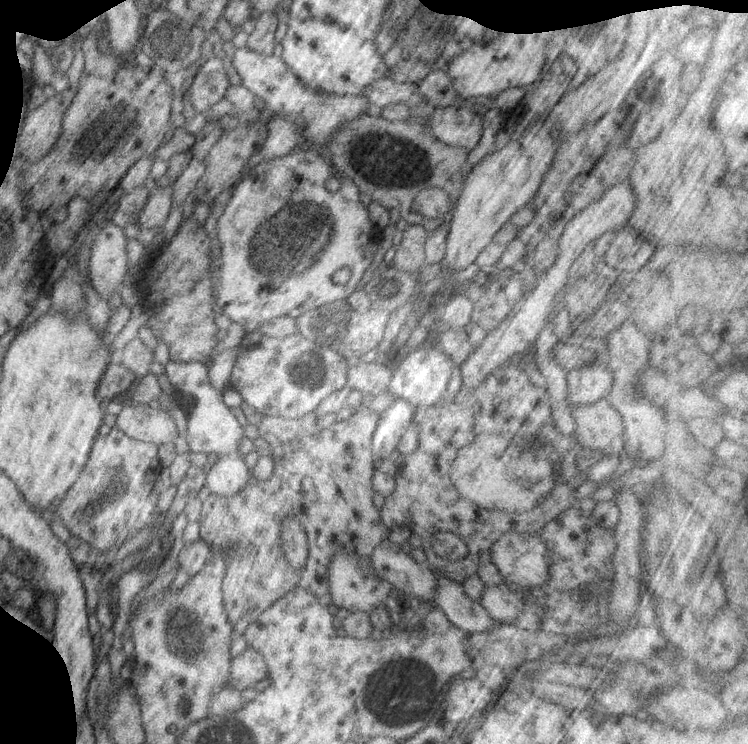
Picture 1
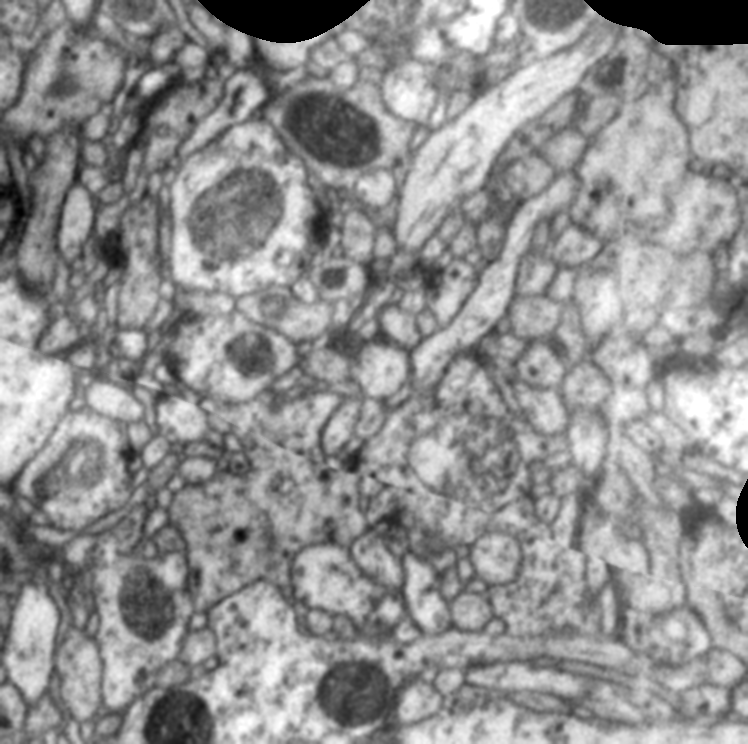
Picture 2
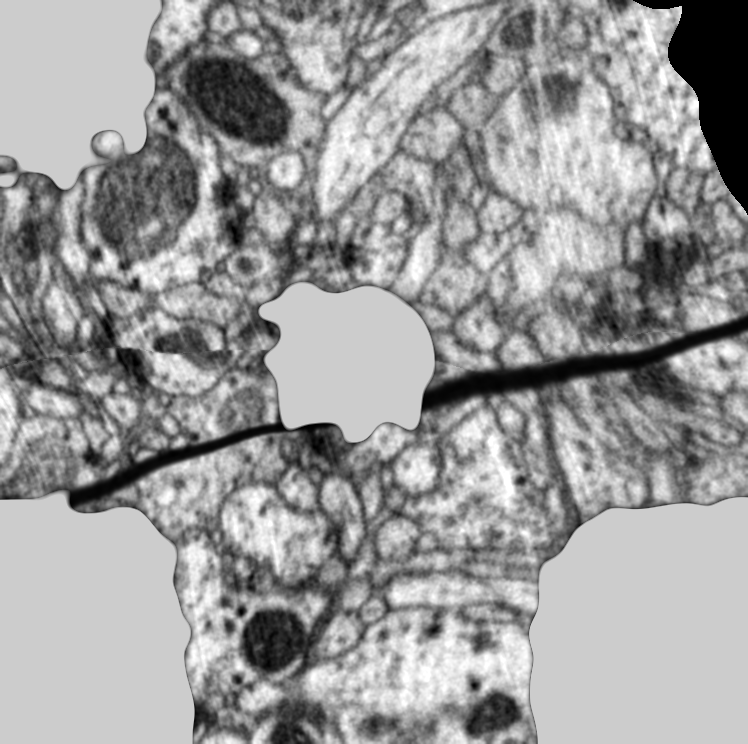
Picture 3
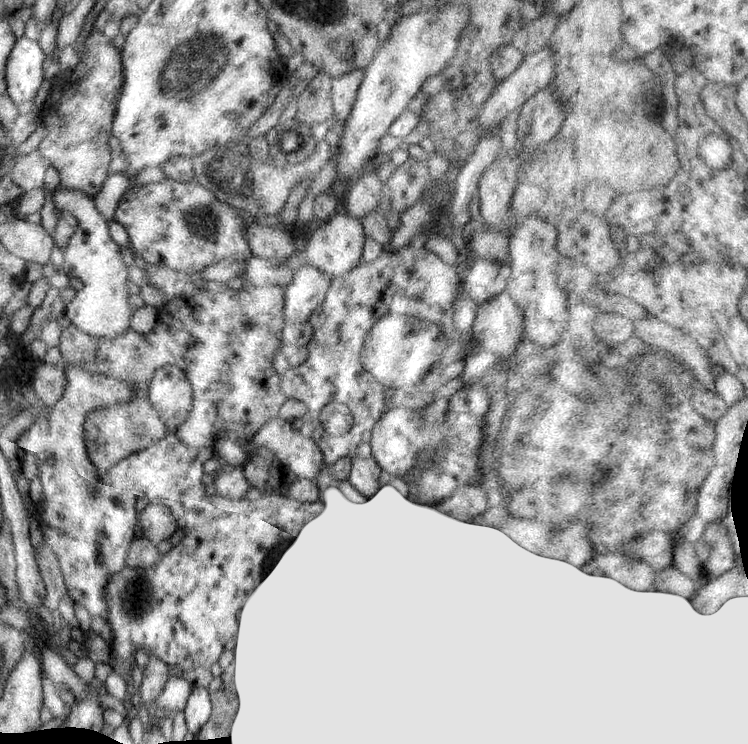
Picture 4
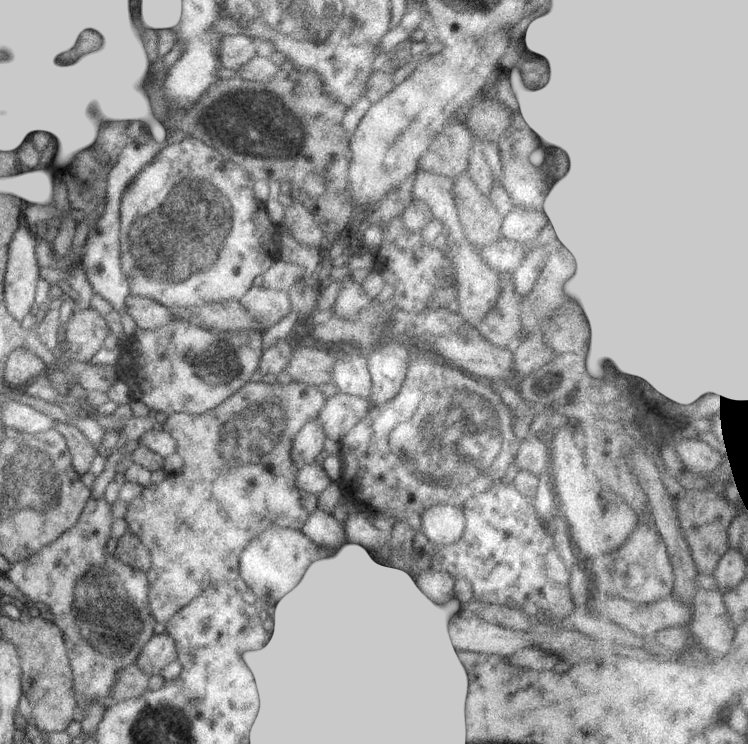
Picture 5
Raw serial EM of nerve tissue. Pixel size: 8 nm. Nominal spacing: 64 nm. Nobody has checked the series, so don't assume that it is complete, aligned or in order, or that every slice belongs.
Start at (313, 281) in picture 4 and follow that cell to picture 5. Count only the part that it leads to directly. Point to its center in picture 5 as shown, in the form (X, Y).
(309, 444)

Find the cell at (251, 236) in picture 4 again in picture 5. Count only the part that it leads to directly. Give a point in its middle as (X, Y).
(310, 366)

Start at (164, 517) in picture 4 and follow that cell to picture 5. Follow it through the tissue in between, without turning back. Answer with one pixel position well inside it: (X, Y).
(160, 650)

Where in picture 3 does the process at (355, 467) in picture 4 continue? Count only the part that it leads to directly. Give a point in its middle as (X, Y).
(396, 538)

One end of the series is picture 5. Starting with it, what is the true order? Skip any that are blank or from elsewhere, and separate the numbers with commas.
5, 3, 2, 1, 4

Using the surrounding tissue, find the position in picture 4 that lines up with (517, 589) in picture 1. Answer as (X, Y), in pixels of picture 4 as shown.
(382, 469)

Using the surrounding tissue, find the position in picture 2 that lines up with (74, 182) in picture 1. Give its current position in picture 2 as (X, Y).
(37, 132)

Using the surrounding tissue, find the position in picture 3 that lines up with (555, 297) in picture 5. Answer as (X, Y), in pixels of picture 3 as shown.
(530, 299)

